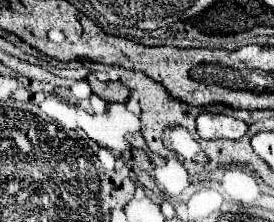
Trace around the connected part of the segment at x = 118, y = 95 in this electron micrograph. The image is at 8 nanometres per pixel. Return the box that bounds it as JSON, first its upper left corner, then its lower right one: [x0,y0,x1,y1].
[87,73,129,103]

